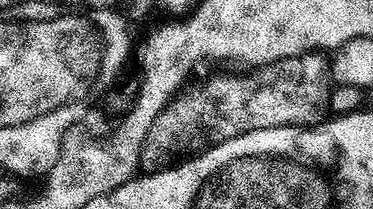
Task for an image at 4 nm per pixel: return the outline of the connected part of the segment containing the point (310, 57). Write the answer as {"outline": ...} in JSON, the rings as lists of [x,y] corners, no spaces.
{"outline":[[[307,52],[257,67],[249,71],[252,72],[249,76],[222,76],[206,83],[204,88],[196,88],[193,92],[183,91],[160,111],[158,118],[154,118],[140,151],[139,171],[144,174],[161,172],[162,169],[171,168],[173,164],[204,152],[207,148],[241,136],[243,132],[321,123],[326,112],[326,97],[330,91],[330,64],[322,57],[320,52]]]}

